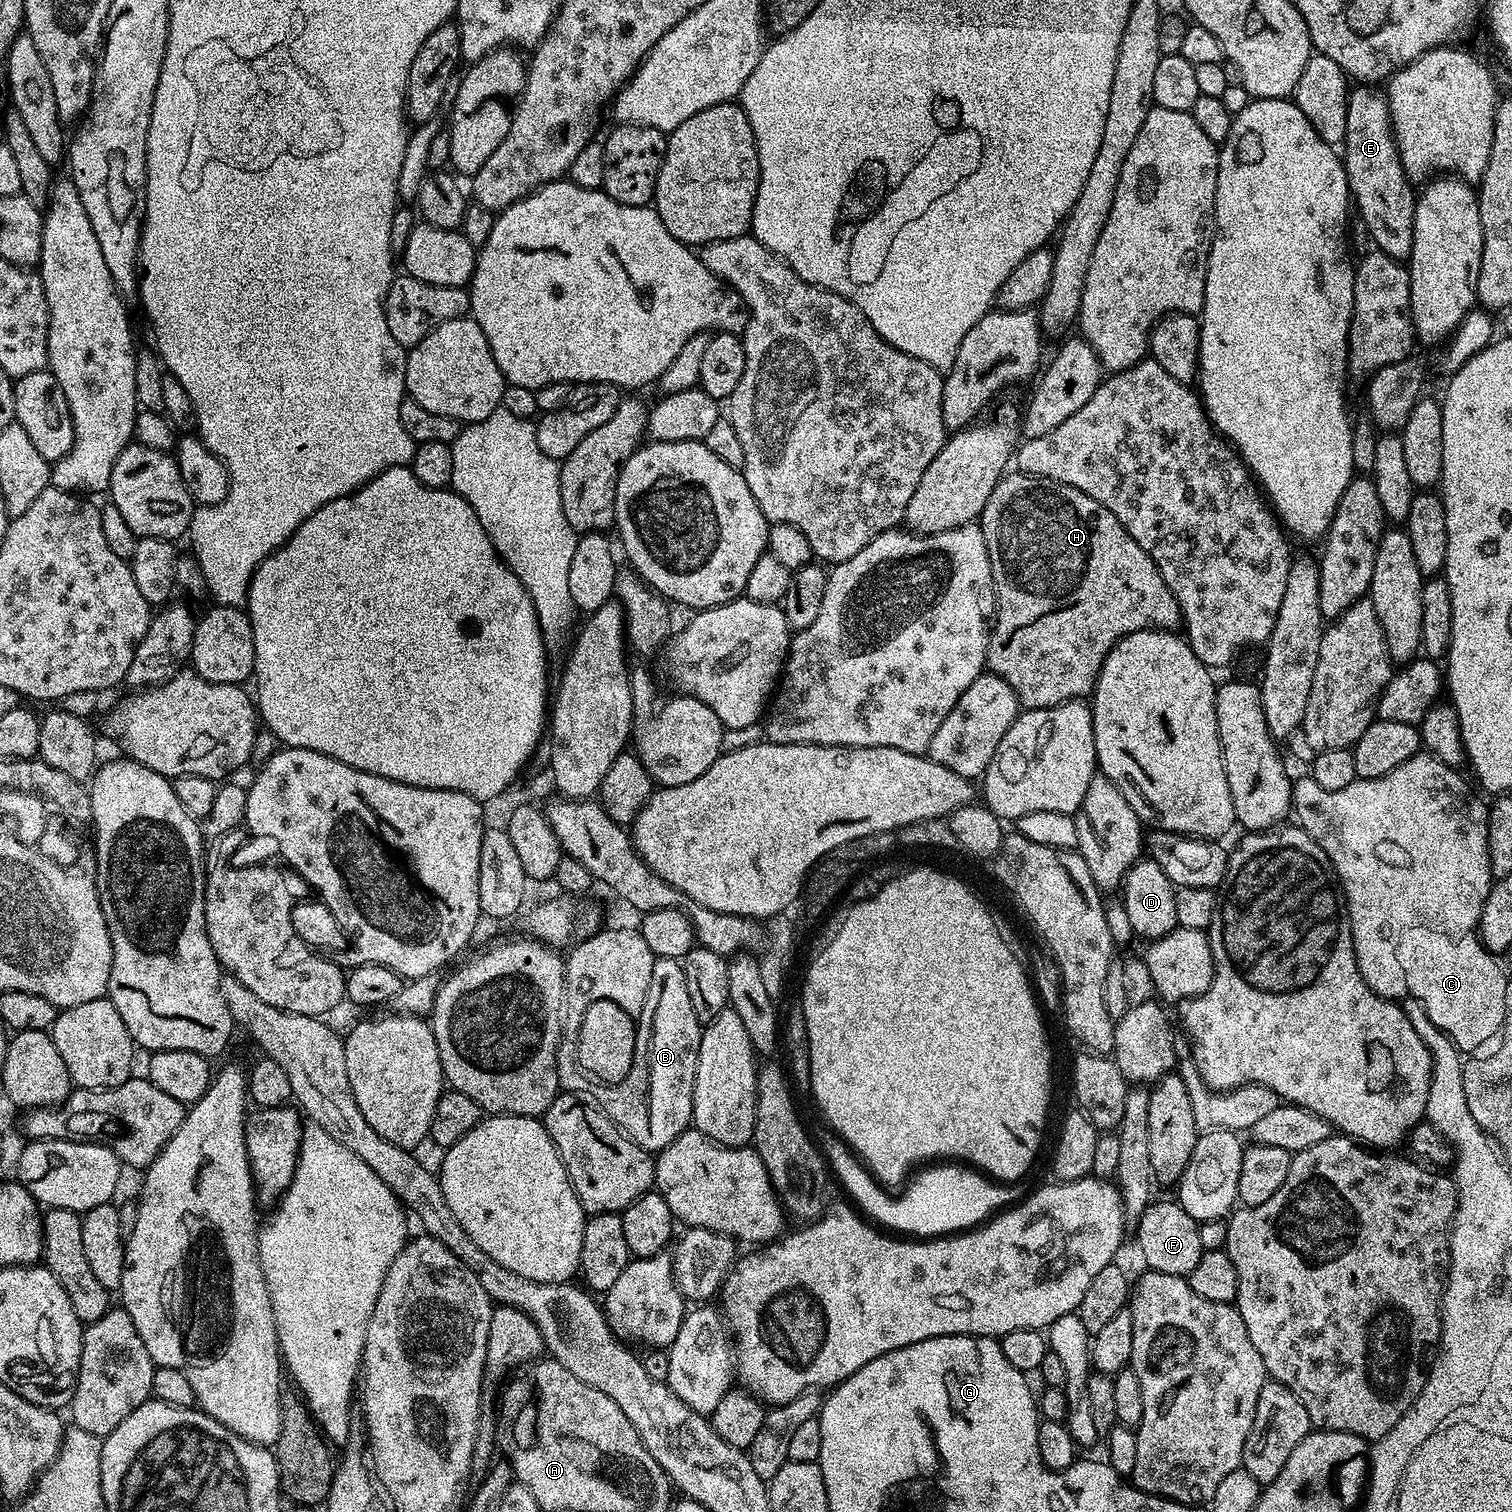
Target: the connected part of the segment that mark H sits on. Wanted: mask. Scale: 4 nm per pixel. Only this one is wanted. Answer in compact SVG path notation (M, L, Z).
M1019 470L1009 471L1000 477L994 486L990 498L986 502L983 514L978 521L982 534L986 538L986 550L990 554L990 566L992 567L992 580L996 583L996 618L992 626L992 635L988 637L988 658L986 661L987 671L1010 682L1014 694L1020 699L1021 705L1025 709L1029 708L1049 708L1058 706L1067 700L1084 700L1091 697L1096 690L1098 674L1102 670L1102 662L1106 658L1108 651L1113 648L1123 636L1129 636L1132 632L1146 630L1147 628L1158 628L1161 630L1176 630L1181 627L1180 607L1170 594L1162 574L1158 570L1156 563L1130 538L1130 534L1090 494L1082 490L1074 490L1074 486L1066 486L1057 480L1050 478L1038 478Z

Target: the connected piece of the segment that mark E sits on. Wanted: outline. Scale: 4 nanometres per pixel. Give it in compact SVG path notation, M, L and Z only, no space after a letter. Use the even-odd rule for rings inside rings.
M1356 86L1349 91L1342 159L1355 211L1356 208L1360 211L1364 228L1376 243L1373 244L1375 251L1385 252L1390 258L1404 262L1414 250L1417 193L1400 161L1396 136L1392 133L1388 97L1378 89L1376 86Z

